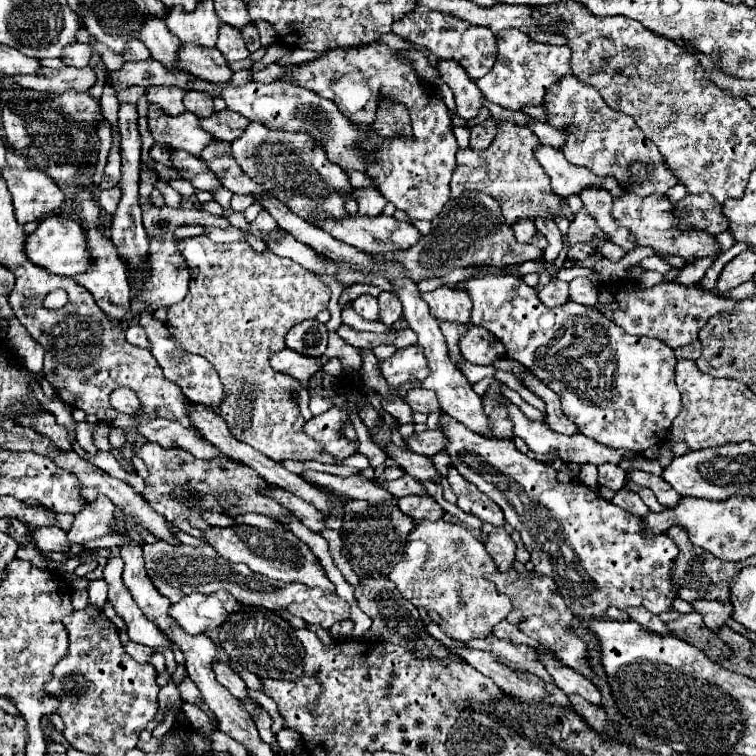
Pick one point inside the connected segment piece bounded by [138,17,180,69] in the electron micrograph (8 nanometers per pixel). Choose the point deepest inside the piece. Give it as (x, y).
(154, 34)

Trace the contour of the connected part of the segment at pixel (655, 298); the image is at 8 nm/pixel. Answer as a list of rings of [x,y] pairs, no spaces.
[[[616,281],[616,283],[602,283],[598,287],[600,303],[604,305],[604,315],[614,319],[630,335],[644,335],[656,337],[664,341],[668,347],[684,347],[698,339],[698,331],[706,325],[708,317],[722,313],[724,309],[732,309],[736,301],[722,299],[712,293],[702,291],[698,285],[676,285],[676,283],[662,283],[650,287],[650,295],[640,295],[642,287],[636,281]]]

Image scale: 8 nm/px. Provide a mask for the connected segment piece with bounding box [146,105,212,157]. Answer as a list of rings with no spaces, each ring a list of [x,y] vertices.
[[[148,105],[146,111],[148,129],[156,143],[162,143],[172,149],[182,149],[198,157],[202,149],[212,141],[210,133],[204,133],[198,125],[198,117],[194,113],[180,113],[176,117],[168,117],[160,107]]]

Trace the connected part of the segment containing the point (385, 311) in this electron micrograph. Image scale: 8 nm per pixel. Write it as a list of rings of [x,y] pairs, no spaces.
[[[380,293],[378,297],[378,303],[380,303],[380,311],[378,311],[378,321],[384,323],[384,325],[392,325],[394,321],[398,321],[402,317],[402,305],[400,305],[400,299],[394,297],[394,293]]]

